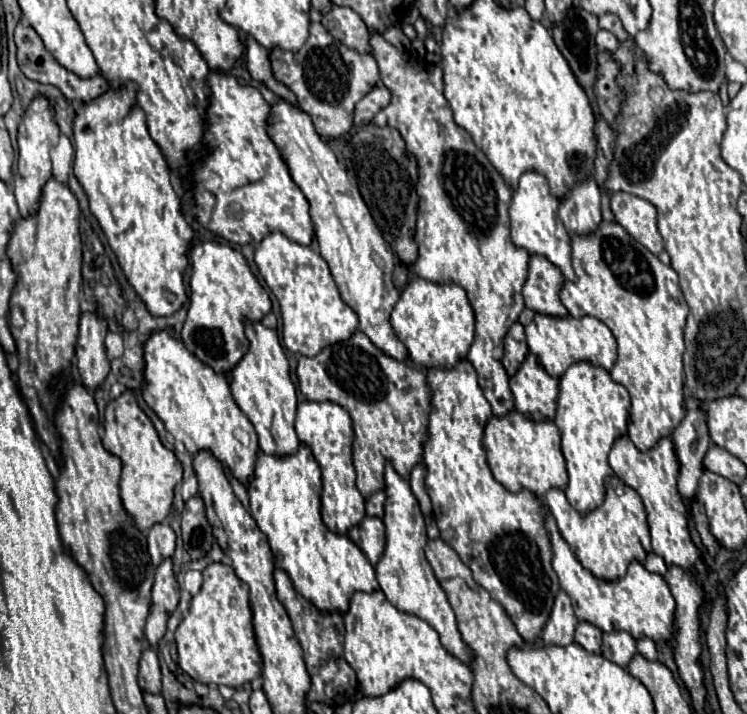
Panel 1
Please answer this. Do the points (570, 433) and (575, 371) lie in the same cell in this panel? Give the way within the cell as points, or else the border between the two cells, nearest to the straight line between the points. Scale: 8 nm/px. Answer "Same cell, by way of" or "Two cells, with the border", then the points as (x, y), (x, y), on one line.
Same cell, by way of (569, 433), (576, 406), (569, 387)

